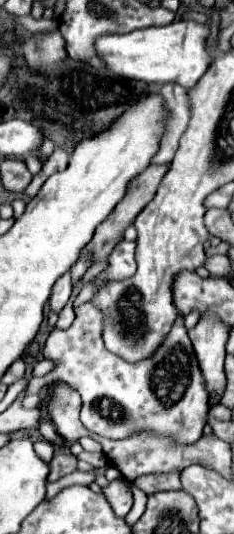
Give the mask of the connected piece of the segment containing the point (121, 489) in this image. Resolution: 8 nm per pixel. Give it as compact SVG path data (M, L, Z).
M117 478L117 480L109 482L103 488L103 494L109 500L109 504L111 504L111 508L117 516L121 516L121 518L127 516L127 512L133 506L133 494L131 494L131 488L127 486L127 482L123 478Z

